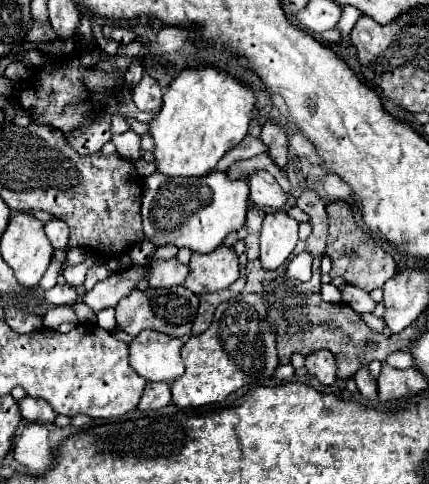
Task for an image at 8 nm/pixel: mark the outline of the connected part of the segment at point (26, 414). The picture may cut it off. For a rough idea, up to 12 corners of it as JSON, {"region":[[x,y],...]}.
{"region":[[42,398],[18,400],[22,418],[50,424],[56,412]]}

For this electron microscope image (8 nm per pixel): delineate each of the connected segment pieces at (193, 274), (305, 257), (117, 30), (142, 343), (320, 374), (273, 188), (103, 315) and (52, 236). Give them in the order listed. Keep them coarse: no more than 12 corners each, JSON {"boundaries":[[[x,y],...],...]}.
{"boundaries":[[[234,248],[194,252],[184,286],[198,296],[240,276]],[[300,252],[288,264],[282,280],[310,280],[312,256]],[[104,26],[108,38],[124,44],[136,38],[132,28]],[[142,330],[130,366],[150,382],[184,372],[184,338]],[[326,350],[306,356],[306,368],[322,384],[336,380],[334,356]],[[266,170],[252,172],[250,202],[280,210],[286,194]],[[104,308],[98,312],[98,324],[104,330],[114,332],[114,308]],[[52,220],[44,226],[56,250],[68,248],[66,222]]]}

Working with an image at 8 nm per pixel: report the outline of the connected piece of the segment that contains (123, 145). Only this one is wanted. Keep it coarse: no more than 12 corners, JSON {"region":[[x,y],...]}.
{"region":[[132,130],[114,134],[118,154],[136,162],[142,156],[140,136]]}

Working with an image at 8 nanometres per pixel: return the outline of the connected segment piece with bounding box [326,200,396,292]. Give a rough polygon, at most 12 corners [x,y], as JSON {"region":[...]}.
{"region":[[348,202],[328,210],[330,276],[366,292],[396,274]]}

